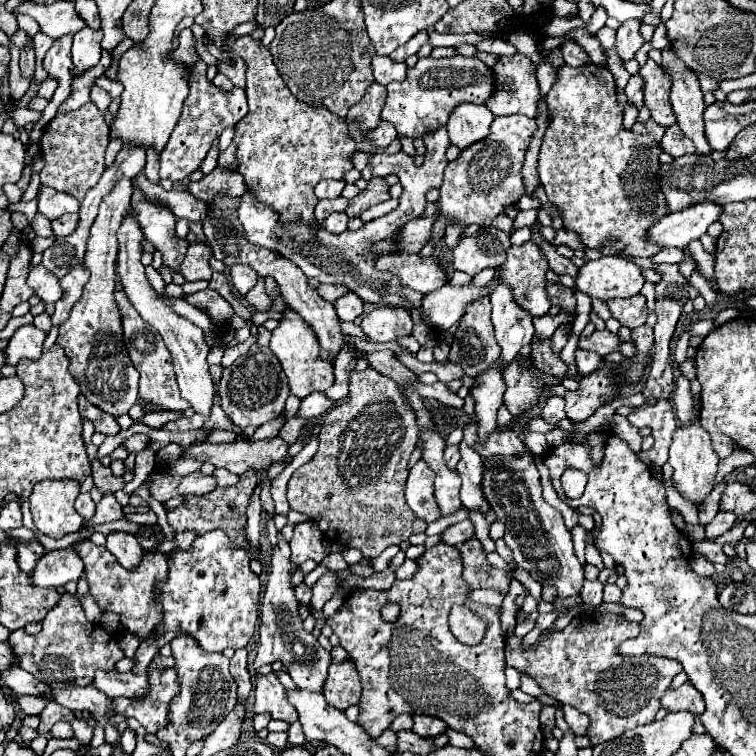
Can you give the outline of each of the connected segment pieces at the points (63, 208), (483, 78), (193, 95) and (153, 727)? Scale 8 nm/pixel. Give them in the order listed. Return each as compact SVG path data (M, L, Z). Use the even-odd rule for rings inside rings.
M44 187L38 195L38 211L50 221L62 217L64 213L78 213L78 207L80 203L74 197L68 197L68 193L60 193L56 189Z
M454 55L450 59L434 59L434 57L426 57L420 59L412 69L408 69L406 79L402 83L390 83L388 89L388 97L386 97L386 105L382 109L382 121L388 121L396 127L398 137L410 137L410 139L422 139L426 133L432 133L440 127L444 127L448 123L448 117L452 113L452 109L460 103L484 103L492 91L494 91L494 77L492 77L492 69L488 65L484 65L480 59L476 57L460 57Z
M202 59L196 63L194 71L190 71L188 75L190 75L190 79L188 79L190 95L186 97L184 107L182 107L182 125L176 125L176 129L172 131L172 135L164 147L164 153L160 153L160 179L172 179L174 183L178 183L180 179L186 179L190 173L194 173L202 165L214 139L226 127L236 125L248 113L244 89L234 87L232 91L224 93L218 87L214 87L212 83L208 83L206 63Z
M174 669L148 671L150 693L142 701L132 701L126 697L114 699L114 711L118 715L134 717L146 729L146 733L156 733L168 725L168 705L178 693L178 675Z

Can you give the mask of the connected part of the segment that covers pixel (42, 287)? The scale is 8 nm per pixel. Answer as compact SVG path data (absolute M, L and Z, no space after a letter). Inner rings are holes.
M36 265L30 269L28 275L28 285L34 289L34 293L44 301L44 303L54 303L62 297L62 287L60 281L44 267Z

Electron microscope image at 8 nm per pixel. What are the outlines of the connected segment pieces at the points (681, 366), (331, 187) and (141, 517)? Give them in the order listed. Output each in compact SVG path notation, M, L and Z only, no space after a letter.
M672 360L671 365L673 369L678 369L690 381L696 378L696 368L693 360L684 363L676 363L676 361Z
M324 179L316 185L316 197L318 199L334 199L340 197L342 189L344 189L344 181L334 181L334 179Z
M150 510L146 513L128 514L125 516L125 518L131 522L141 524L141 525L143 525L143 524L145 524L145 525L157 524L157 517L152 510Z

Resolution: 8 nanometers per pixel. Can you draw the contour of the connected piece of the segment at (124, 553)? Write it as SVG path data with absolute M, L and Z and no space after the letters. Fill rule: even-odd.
M116 531L116 533L110 533L106 539L108 539L106 549L108 549L120 563L124 563L126 569L134 569L136 565L140 565L140 557L142 557L144 549L140 547L138 539L136 539L132 533Z

